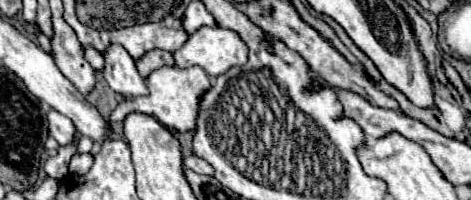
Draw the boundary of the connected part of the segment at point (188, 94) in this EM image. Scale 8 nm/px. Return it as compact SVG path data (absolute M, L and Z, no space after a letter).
M159 67L155 69L149 77L147 77L147 89L149 95L147 97L135 97L135 99L125 99L121 105L110 115L109 122L123 121L125 113L129 111L139 111L139 113L147 113L153 115L155 119L159 119L165 127L175 129L175 131L189 131L195 129L195 119L197 119L197 103L199 97L211 87L211 77L201 69L201 67Z

